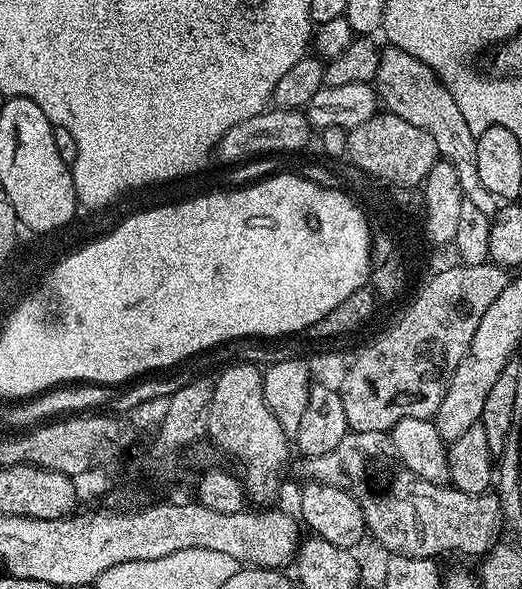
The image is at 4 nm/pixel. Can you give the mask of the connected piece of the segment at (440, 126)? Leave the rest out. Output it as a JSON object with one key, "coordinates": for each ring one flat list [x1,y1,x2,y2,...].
{"coordinates":[[387,45,381,49,374,86,379,101,387,111,431,134,431,137,434,138,434,144,439,148,439,157,450,162,454,166,454,170,457,171,459,185,462,186,465,199,472,202,489,218,494,216,500,202,484,186,478,175,477,137,467,125,466,118,463,117,462,110,458,109,453,95,439,81,436,72,420,59,406,54,400,48]]}

